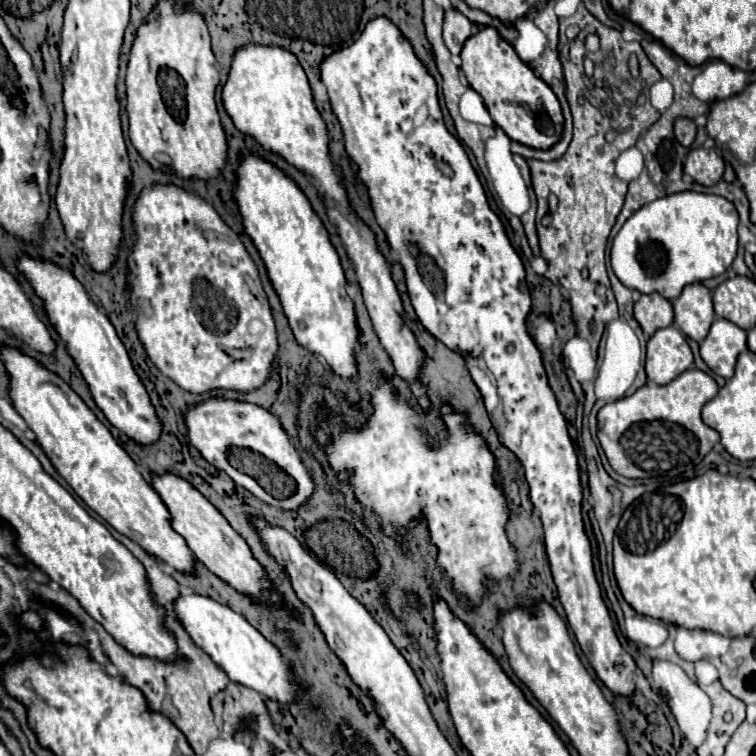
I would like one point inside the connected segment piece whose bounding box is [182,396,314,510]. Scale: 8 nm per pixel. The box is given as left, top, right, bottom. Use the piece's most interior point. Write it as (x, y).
(213, 425)

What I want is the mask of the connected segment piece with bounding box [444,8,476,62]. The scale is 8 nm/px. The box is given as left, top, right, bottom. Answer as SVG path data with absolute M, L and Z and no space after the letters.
M448 10L444 14L444 42L452 54L454 62L460 62L460 52L462 52L462 44L474 36L476 26L462 16L458 10Z

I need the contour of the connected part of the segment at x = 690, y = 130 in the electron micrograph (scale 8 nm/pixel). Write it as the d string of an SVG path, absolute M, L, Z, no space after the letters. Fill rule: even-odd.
M678 118L676 124L674 124L674 134L676 134L676 140L684 146L684 148L690 148L694 138L696 138L696 124L694 120L690 118Z

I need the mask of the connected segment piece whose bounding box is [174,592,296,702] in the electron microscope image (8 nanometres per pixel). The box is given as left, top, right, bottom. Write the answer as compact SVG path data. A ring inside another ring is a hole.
M180 592L178 598L174 598L174 612L176 618L182 622L184 630L188 632L188 636L194 640L194 644L198 644L198 648L202 648L214 660L214 664L218 664L218 668L222 668L230 676L230 680L244 684L260 692L262 696L278 702L294 700L296 686L292 686L286 662L282 660L276 646L264 640L264 636L256 628L252 628L244 620L244 616L196 592L190 594Z

